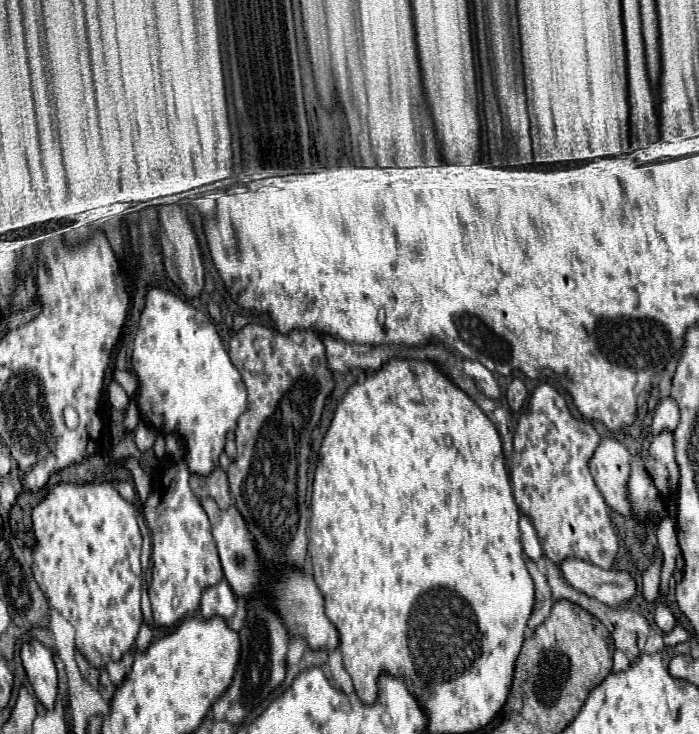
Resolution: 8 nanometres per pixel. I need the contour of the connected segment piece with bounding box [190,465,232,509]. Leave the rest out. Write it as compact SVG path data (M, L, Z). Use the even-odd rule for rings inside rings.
M218 465L210 475L190 475L190 485L192 491L202 499L202 497L212 497L220 509L228 509L232 505L230 491L228 491L228 479L226 471Z

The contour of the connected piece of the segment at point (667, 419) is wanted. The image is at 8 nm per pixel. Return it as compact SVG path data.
M666 397L660 403L658 411L654 413L654 419L652 419L652 435L656 437L656 435L660 435L664 431L674 431L676 425L678 425L678 417L680 415L678 415L676 403L670 397Z

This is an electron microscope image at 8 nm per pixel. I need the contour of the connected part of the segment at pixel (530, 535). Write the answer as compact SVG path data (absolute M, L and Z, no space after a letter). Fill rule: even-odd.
M520 515L520 531L522 531L522 545L524 545L524 553L532 559L532 561L538 561L544 557L544 551L542 551L542 545L540 545L540 539L538 539L538 533L536 533L536 527L532 525L532 519L528 515Z

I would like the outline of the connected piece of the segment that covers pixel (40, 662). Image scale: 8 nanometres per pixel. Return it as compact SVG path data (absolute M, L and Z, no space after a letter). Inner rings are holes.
M30 641L22 645L22 665L26 665L28 681L34 687L38 701L46 709L54 709L58 693L58 675L52 659L52 651L46 649L40 641Z

